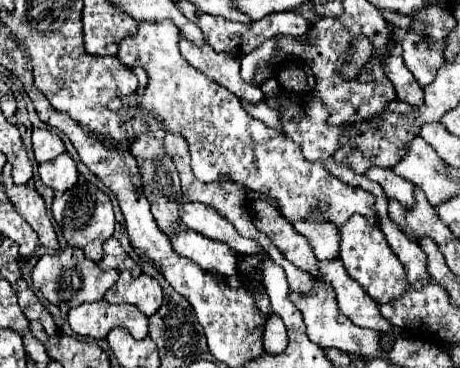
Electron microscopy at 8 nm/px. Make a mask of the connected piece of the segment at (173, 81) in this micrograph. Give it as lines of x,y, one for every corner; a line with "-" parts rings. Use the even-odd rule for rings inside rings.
164,20
140,22
138,32
120,42
120,62
126,66
140,66
148,74
148,86
140,100
142,114
132,124
136,134
146,132
144,120
148,112
160,116
164,122
162,126
168,132
180,132
188,140
192,170
200,180
210,182
220,174
230,174
248,190
262,192
272,198
290,224
298,220
320,224
326,220
340,228
352,214
362,214
368,224
378,226
374,196
370,192
336,180
322,162
306,160
300,152
300,144
252,118
232,92
198,72
182,58
178,52
178,38
180,30
176,24
172,20

